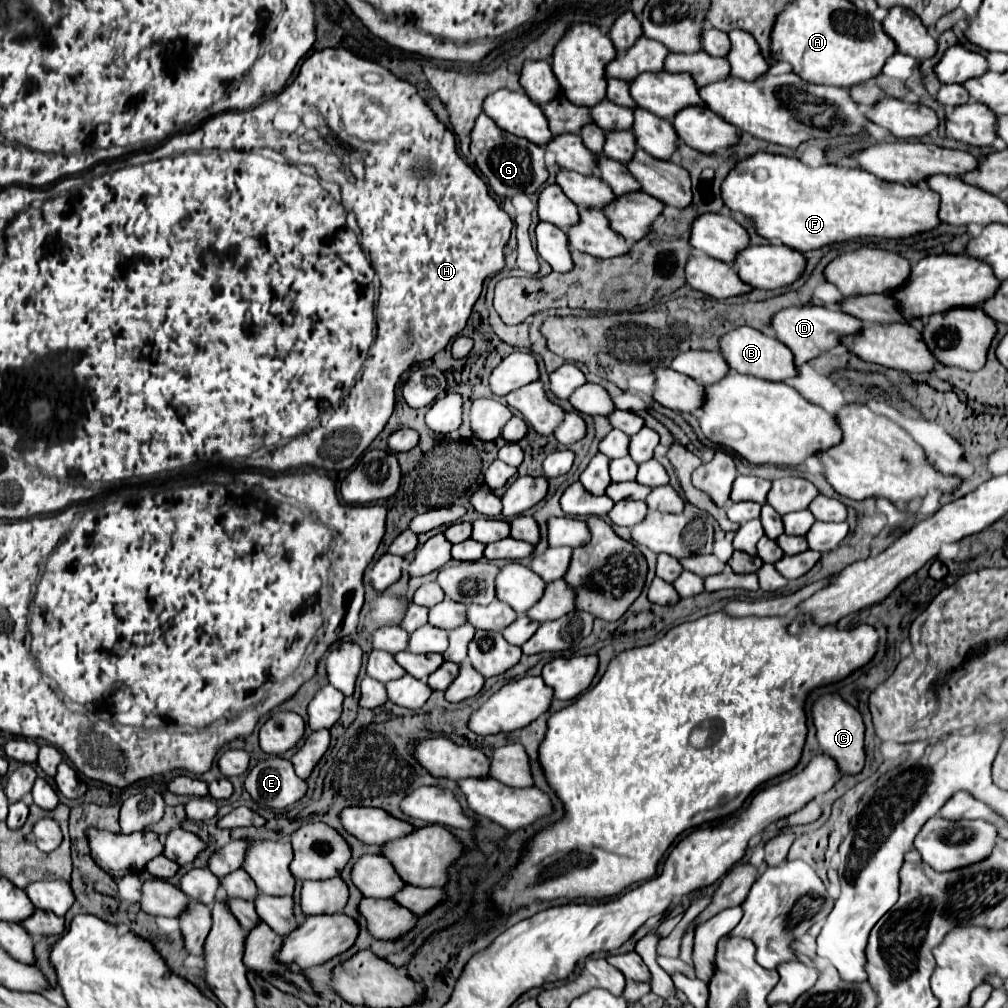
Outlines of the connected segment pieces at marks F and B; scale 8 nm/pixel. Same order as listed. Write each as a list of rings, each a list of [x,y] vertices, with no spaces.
[[[758,152],[752,158],[738,162],[736,170],[732,170],[722,184],[722,198],[730,210],[754,218],[760,236],[782,242],[798,252],[818,250],[832,242],[846,242],[864,236],[890,238],[890,240],[910,238],[922,232],[930,232],[940,224],[938,218],[940,196],[926,186],[904,186],[904,184],[886,182],[866,170],[852,170],[840,164],[810,168],[796,158],[786,158],[766,152]]]
[[[742,326],[738,330],[732,330],[730,334],[720,338],[720,352],[726,356],[726,362],[732,370],[748,376],[756,376],[762,380],[770,382],[784,382],[788,378],[796,376],[796,366],[794,366],[794,354],[776,338],[770,338],[754,328]]]

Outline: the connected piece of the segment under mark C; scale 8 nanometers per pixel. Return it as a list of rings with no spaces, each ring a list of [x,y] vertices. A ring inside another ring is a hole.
[[[838,694],[820,696],[814,702],[812,708],[814,726],[816,726],[816,738],[820,742],[820,748],[836,762],[838,770],[842,774],[858,774],[864,768],[864,722],[860,712],[844,702]]]

